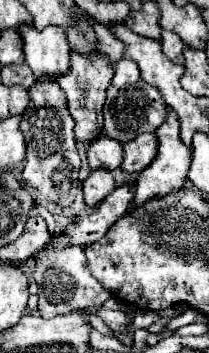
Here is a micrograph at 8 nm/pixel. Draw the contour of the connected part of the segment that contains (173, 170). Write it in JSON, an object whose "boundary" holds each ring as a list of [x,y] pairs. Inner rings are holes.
{"boundary":[[[167,110],[167,120],[161,124],[161,128],[155,130],[155,136],[159,142],[159,152],[157,152],[155,160],[149,164],[149,168],[145,168],[145,172],[141,172],[141,176],[135,182],[137,194],[135,194],[133,206],[143,204],[145,200],[149,200],[157,194],[165,194],[165,192],[173,192],[177,188],[183,188],[183,184],[187,180],[187,172],[189,172],[189,164],[191,164],[191,148],[181,142],[179,120],[173,110]]]}

